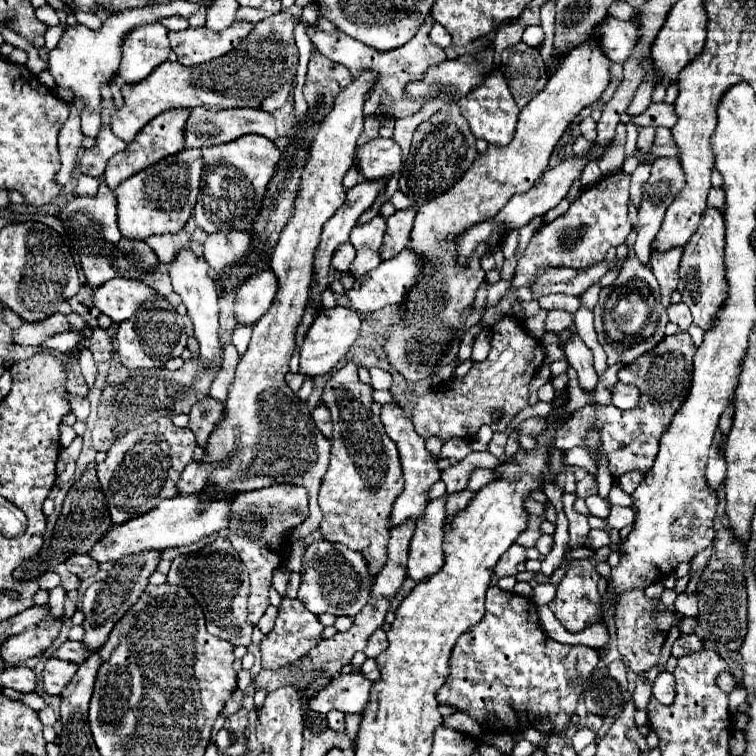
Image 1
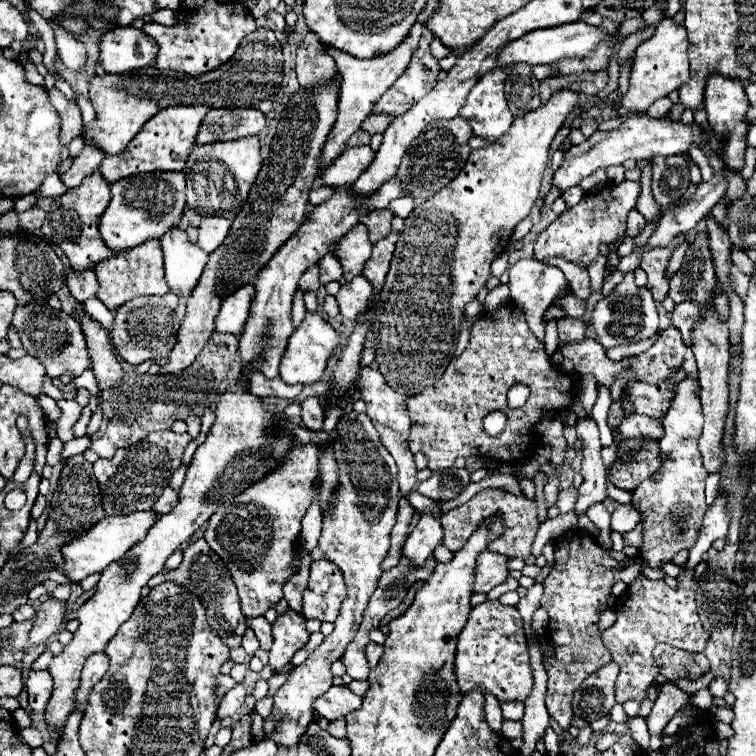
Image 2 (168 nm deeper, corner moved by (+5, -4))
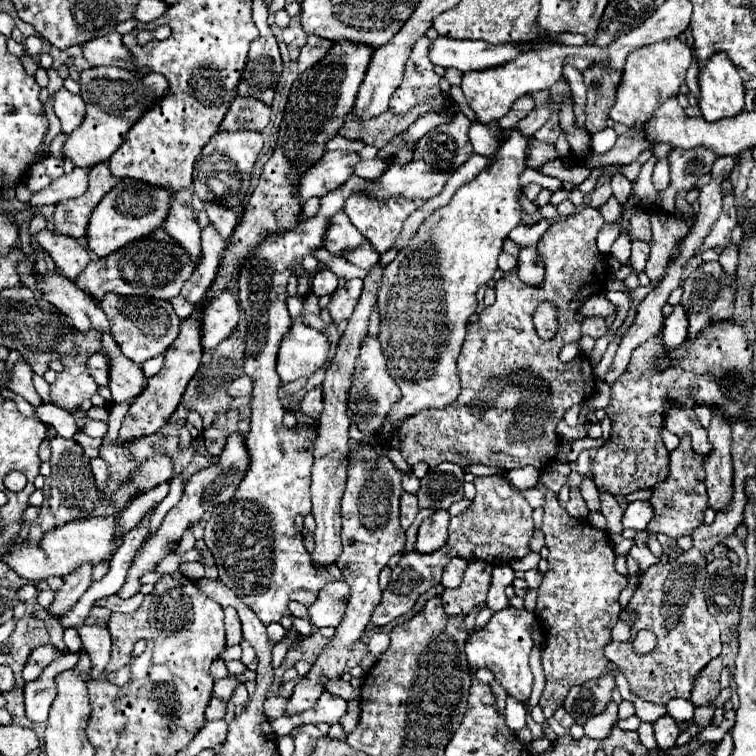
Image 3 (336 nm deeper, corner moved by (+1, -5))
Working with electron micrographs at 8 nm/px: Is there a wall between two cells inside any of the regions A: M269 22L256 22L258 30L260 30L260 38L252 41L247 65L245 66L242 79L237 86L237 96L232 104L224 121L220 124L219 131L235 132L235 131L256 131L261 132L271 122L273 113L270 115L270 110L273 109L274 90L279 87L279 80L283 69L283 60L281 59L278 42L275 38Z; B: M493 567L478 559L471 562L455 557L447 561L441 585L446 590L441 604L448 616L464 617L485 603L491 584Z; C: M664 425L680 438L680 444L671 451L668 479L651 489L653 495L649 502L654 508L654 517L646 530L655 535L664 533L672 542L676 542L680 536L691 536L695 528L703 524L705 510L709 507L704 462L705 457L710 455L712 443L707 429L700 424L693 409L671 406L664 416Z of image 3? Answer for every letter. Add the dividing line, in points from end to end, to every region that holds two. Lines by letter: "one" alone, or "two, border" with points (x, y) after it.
A: two, border (237, 95), (249, 95), (261, 99), (272, 106)
B: two, border (469, 562), (465, 567), (459, 585), (446, 589)
C: two, border (680, 439), (686, 436), (689, 439), (691, 448), (697, 454), (704, 457)

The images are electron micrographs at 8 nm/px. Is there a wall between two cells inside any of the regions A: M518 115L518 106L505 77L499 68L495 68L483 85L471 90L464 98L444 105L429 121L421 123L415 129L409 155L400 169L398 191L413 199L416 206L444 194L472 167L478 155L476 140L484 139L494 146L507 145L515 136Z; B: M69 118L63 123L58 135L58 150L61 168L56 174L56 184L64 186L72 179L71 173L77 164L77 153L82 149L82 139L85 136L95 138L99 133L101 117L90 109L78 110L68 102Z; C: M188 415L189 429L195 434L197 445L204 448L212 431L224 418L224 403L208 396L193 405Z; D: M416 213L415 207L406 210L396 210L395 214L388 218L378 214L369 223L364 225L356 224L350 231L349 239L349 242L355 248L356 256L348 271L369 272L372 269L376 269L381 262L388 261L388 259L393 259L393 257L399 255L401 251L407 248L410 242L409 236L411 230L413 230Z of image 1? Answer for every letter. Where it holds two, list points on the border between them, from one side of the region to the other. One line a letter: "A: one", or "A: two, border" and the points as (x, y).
A: two, border (457, 101), (461, 113), (469, 125), (470, 132), (476, 139)
B: two, border (80, 110), (80, 130), (86, 135)
C: one
D: two, border (386, 218), (384, 234), (379, 248), (379, 257), (382, 261)

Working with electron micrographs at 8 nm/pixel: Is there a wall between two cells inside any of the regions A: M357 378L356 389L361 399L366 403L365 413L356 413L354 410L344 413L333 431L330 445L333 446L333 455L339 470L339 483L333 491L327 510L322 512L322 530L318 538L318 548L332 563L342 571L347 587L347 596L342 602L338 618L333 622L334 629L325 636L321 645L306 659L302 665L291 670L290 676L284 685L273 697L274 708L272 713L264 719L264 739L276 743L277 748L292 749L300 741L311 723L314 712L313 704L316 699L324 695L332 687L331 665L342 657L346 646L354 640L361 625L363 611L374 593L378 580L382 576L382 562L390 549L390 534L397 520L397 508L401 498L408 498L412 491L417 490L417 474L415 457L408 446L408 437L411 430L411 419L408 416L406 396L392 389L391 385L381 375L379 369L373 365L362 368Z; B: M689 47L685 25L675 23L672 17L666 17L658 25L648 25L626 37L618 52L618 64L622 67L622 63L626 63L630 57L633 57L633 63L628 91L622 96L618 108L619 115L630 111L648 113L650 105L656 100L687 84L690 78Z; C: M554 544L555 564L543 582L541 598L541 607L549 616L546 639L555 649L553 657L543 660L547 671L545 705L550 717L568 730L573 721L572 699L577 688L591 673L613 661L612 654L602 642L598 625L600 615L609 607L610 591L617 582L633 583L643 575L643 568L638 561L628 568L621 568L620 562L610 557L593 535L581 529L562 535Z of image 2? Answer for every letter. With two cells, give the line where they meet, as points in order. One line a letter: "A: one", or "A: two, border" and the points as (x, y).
A: two, border (365, 411), (374, 430), (379, 435), (381, 444), (397, 467), (397, 482), (401, 497)
B: two, border (657, 25), (653, 33), (635, 49), (632, 54), (633, 56)
C: one

